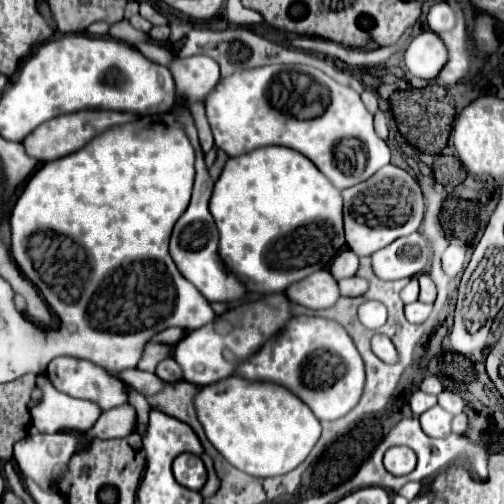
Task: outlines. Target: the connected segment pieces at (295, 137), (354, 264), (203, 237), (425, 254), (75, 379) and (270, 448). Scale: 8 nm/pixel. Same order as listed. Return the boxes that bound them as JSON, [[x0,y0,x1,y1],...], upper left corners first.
[[204,64,390,190],[330,250,360,280],[170,144,246,302],[372,232,430,280],[46,356,128,412],[194,376,320,476]]

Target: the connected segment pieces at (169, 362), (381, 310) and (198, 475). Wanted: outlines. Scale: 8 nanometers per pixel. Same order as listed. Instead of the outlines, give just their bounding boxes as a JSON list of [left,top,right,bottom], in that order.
[[156,358,182,382],[358,300,386,330],[174,454,208,492]]

